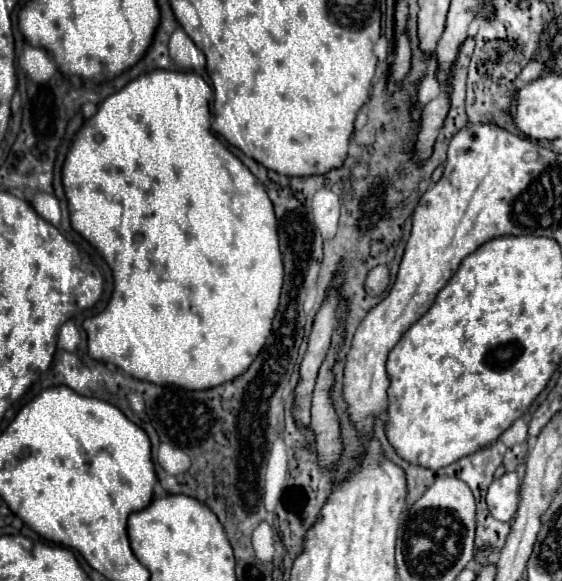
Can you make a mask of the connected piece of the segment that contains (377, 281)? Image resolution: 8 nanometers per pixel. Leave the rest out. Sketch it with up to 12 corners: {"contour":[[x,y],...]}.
{"contour":[[376,266],[368,272],[364,290],[378,296],[390,282],[388,268]]}

